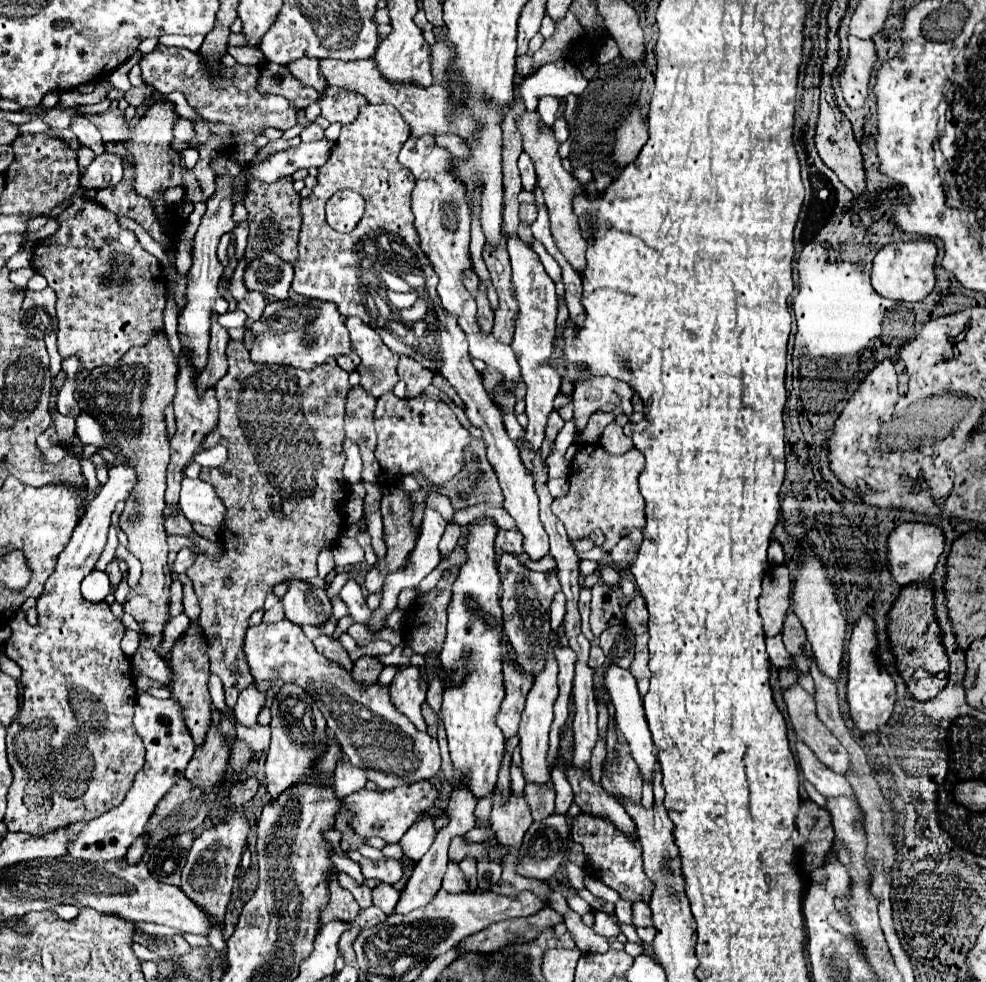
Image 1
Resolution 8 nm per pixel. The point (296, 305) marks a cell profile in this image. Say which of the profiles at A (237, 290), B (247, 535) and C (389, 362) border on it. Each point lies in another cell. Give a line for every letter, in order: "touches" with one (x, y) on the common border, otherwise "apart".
A: apart
B: touches (289, 366)
C: touches (348, 334)

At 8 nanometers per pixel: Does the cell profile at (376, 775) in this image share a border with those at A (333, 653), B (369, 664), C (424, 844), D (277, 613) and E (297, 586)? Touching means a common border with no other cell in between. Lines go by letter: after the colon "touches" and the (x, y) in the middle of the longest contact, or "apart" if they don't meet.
A: touches (330, 659)
B: touches (359, 681)
C: apart
D: touches (274, 623)
E: touches (292, 622)

